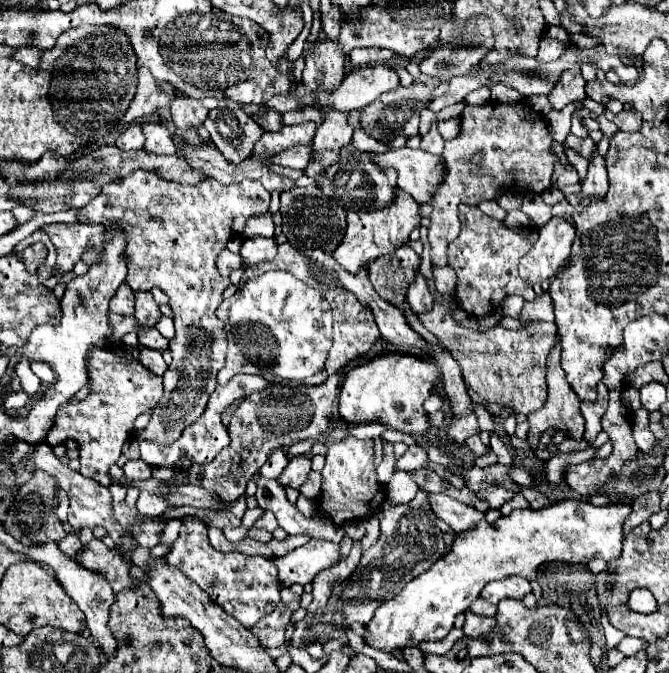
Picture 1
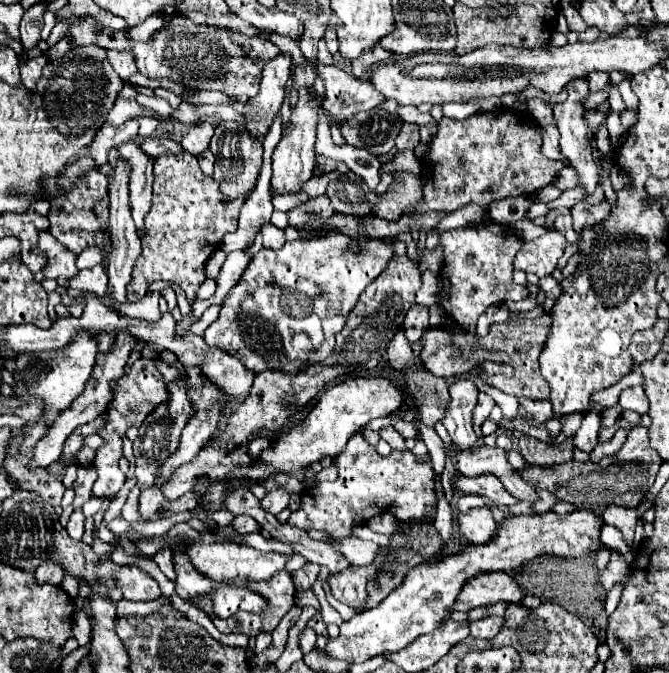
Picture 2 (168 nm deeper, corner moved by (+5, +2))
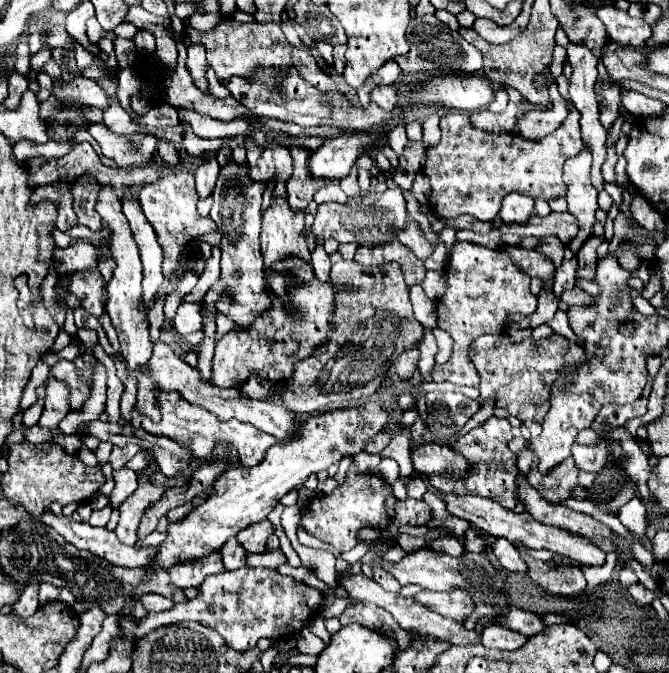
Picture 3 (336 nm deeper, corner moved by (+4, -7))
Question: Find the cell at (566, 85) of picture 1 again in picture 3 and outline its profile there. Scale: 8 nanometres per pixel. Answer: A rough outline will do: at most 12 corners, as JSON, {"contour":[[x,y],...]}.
{"contour":[[589,146],[565,160],[567,208],[579,220],[573,252],[591,236],[597,190]]}

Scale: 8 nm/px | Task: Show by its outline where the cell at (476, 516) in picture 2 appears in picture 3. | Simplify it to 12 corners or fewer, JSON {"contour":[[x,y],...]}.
{"contour":[[495,538],[491,546],[499,564],[507,570],[525,572],[519,558],[509,540]]}

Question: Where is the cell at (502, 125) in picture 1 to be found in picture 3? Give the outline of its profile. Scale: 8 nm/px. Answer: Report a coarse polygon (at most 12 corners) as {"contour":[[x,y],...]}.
{"contour":[[579,112],[549,136],[441,118],[423,174],[439,218],[491,222],[509,192],[565,194]]}

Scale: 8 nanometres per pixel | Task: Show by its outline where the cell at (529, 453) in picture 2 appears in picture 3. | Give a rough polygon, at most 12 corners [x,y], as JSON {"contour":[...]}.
{"contour":[[575,460],[549,472],[533,462],[529,484],[549,502],[571,496],[577,486]]}

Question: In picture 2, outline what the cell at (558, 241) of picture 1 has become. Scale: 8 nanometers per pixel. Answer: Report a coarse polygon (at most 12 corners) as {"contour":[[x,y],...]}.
{"contour":[[558,231],[526,241],[514,267],[552,275],[566,247]]}

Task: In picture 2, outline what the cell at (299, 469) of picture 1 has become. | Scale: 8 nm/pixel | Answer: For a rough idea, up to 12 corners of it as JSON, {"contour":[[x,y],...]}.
{"contour":[[284,489],[268,491],[260,501],[264,511],[278,515],[288,507]]}

